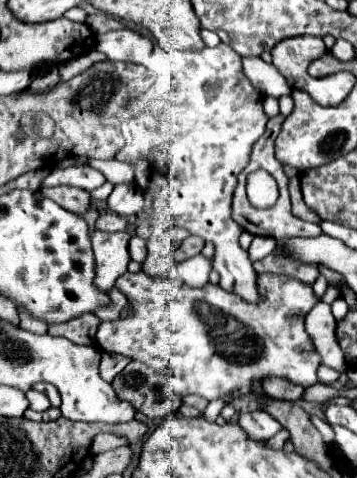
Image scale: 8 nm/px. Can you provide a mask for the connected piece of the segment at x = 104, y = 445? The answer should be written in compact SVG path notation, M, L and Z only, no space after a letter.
M101 433L101 435L95 436L93 443L91 443L91 451L95 455L103 453L103 451L109 451L109 449L115 449L115 447L121 447L125 445L127 441L123 437L117 437L117 435L109 435L109 433Z

